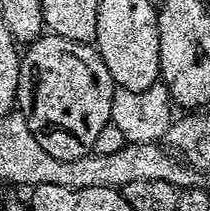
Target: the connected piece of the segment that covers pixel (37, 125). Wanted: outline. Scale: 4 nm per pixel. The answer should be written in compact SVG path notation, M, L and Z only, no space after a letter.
M44 34L38 40L30 41L26 48L21 56L23 69L19 96L25 98L31 92L31 112L26 113L26 118L37 142L58 160L76 160L92 155L97 134L111 123L117 89L99 49L54 34Z

